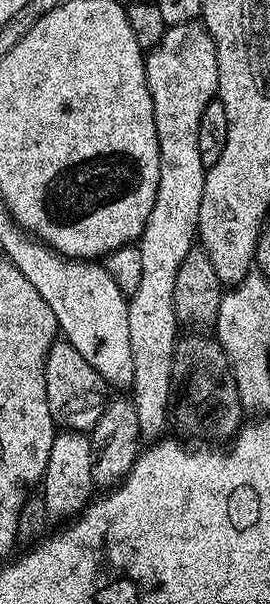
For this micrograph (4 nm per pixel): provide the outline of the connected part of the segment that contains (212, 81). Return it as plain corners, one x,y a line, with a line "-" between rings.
196,21
182,23
181,25
170,25
165,28
160,42
154,46
154,48
147,50
144,66
146,67
146,79
150,87
150,95
154,103
154,123
158,131
158,151
160,152
160,178
158,179
158,195
154,199
154,211
150,211
150,219
146,223
146,227
142,231
142,235
138,242
140,250
142,251
142,280
138,283
138,291
134,291
130,294
130,300
128,302
130,344
132,344
133,347
134,357
134,379
130,386
130,399
138,411
138,427
140,428
141,438
156,439
163,434
160,432
162,432
167,425
170,425
172,368
174,367
174,351
176,350
176,343
178,340
178,332
176,333
176,329
178,330
178,322
176,319
176,304
174,303
174,281
178,275
178,269
182,267
182,259
186,259
186,255
194,247
194,242
198,237
198,230
196,227
198,223
198,207
202,207
202,187
204,186
204,175
206,172
206,166
202,163
202,155
198,155
198,123
202,123
202,111
206,111
208,104
217,100
218,97
218,55
216,54
216,44
203,24
197,23

